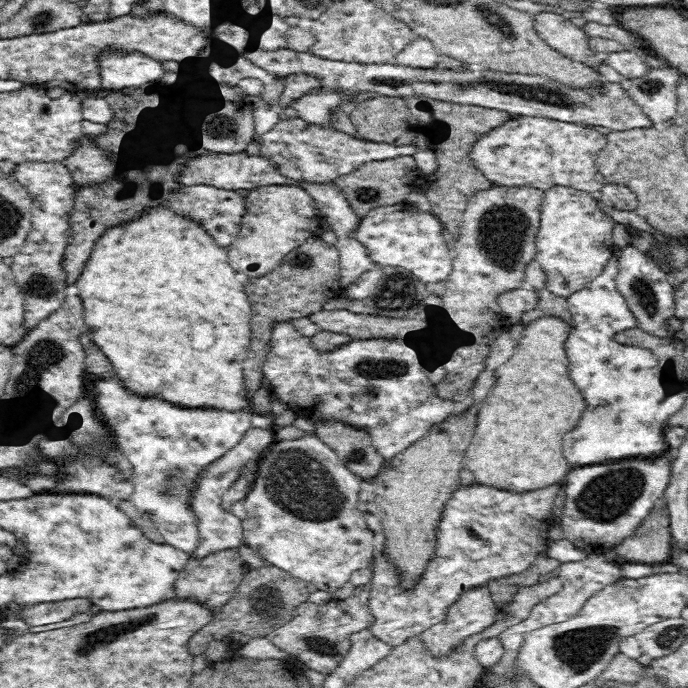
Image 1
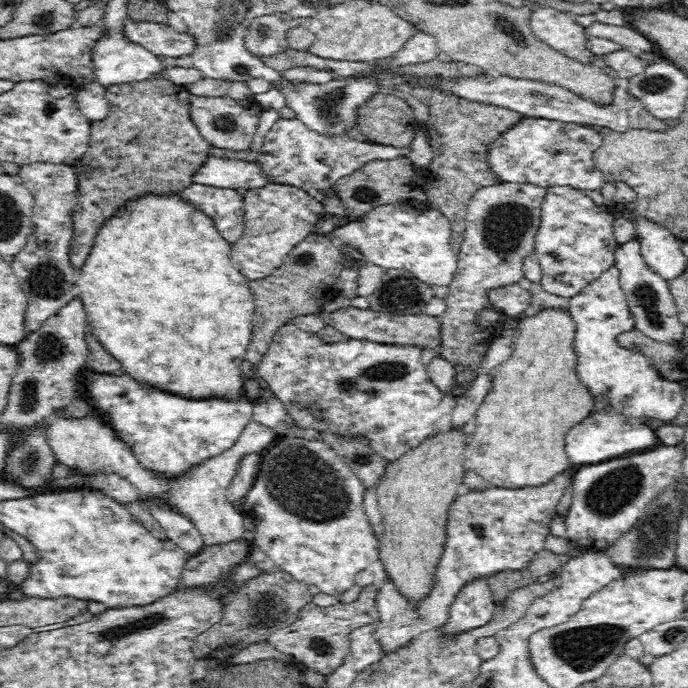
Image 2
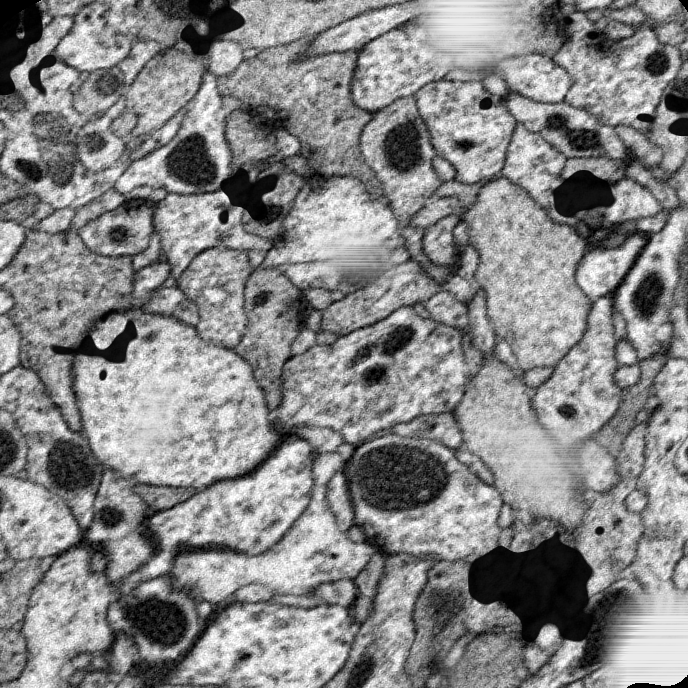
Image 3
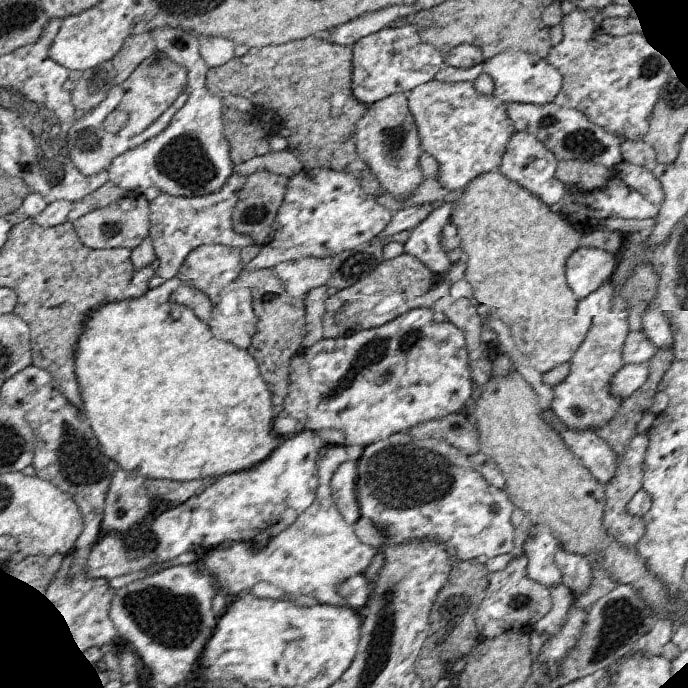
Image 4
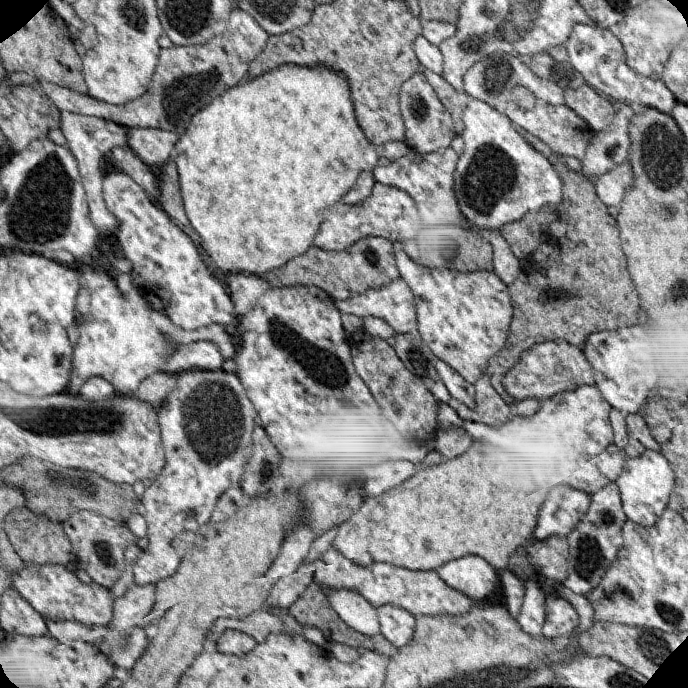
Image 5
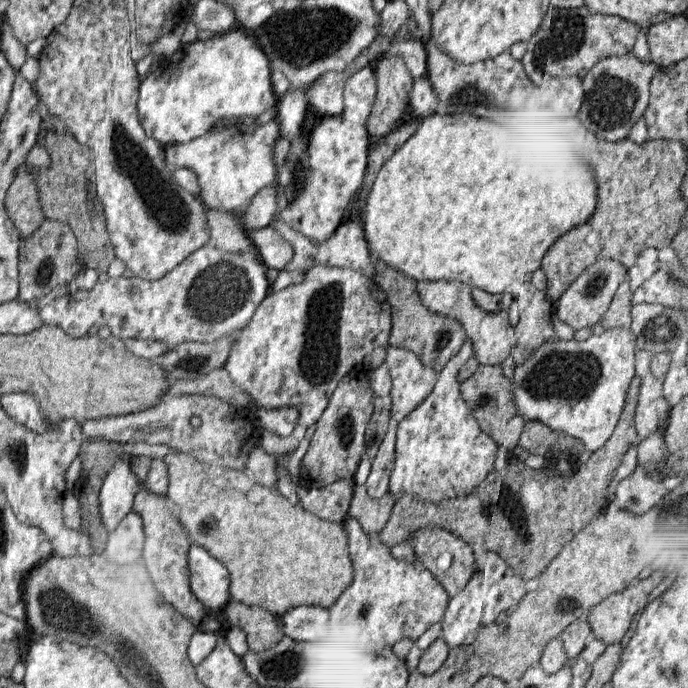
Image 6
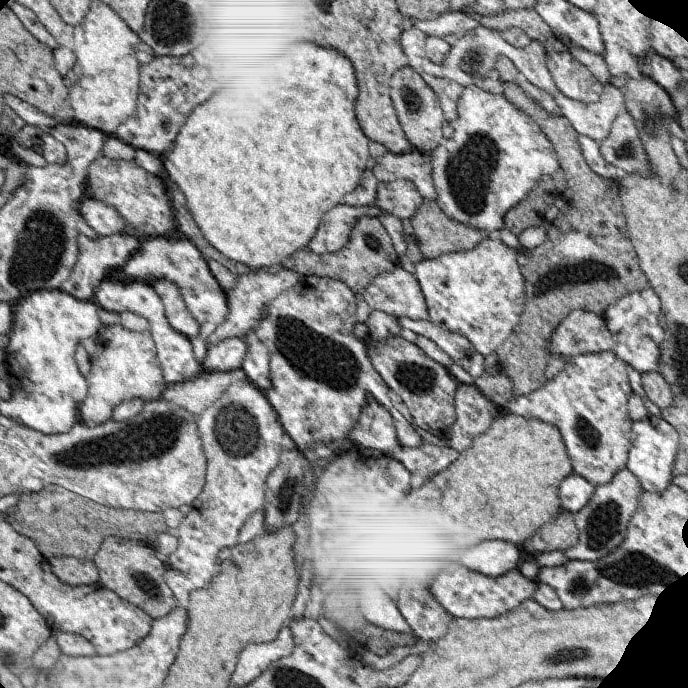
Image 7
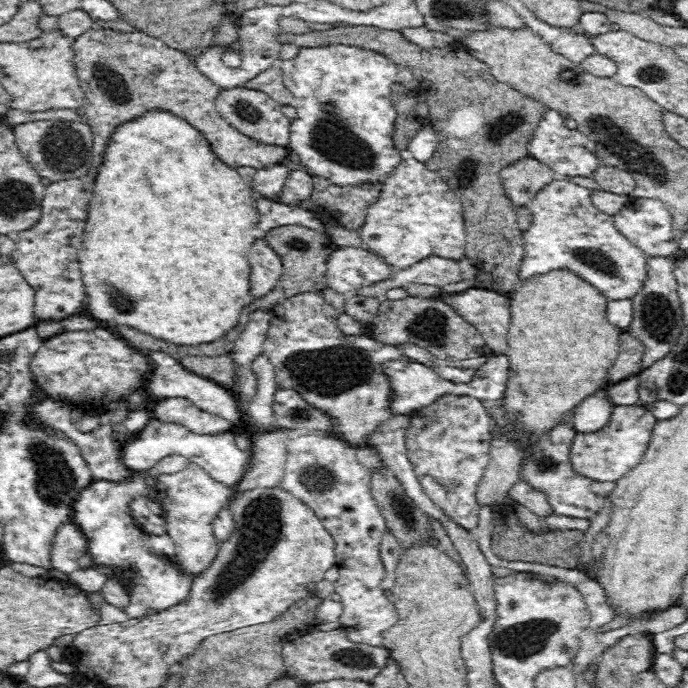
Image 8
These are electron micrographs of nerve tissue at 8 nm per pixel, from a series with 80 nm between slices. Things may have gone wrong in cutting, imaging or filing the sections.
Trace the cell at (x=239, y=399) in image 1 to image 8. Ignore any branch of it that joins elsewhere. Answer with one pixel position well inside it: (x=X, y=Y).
(x=166, y=240)

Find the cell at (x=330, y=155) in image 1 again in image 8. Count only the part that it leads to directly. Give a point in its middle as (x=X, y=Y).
(x=270, y=181)

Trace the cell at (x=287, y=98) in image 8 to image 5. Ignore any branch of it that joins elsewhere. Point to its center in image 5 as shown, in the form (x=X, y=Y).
(x=456, y=103)

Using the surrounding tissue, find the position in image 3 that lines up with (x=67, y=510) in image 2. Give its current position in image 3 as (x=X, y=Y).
(x=221, y=643)

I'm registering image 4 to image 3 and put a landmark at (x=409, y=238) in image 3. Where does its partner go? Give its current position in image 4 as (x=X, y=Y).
(x=401, y=238)

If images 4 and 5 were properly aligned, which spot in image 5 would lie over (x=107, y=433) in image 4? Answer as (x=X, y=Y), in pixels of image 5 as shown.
(x=211, y=116)

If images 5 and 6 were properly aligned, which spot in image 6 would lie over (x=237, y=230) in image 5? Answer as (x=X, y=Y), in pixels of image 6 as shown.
(x=393, y=210)

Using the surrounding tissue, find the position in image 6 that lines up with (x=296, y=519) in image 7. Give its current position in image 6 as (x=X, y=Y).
(x=164, y=386)

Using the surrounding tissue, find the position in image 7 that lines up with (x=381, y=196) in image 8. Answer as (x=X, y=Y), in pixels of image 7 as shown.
(x=466, y=253)

